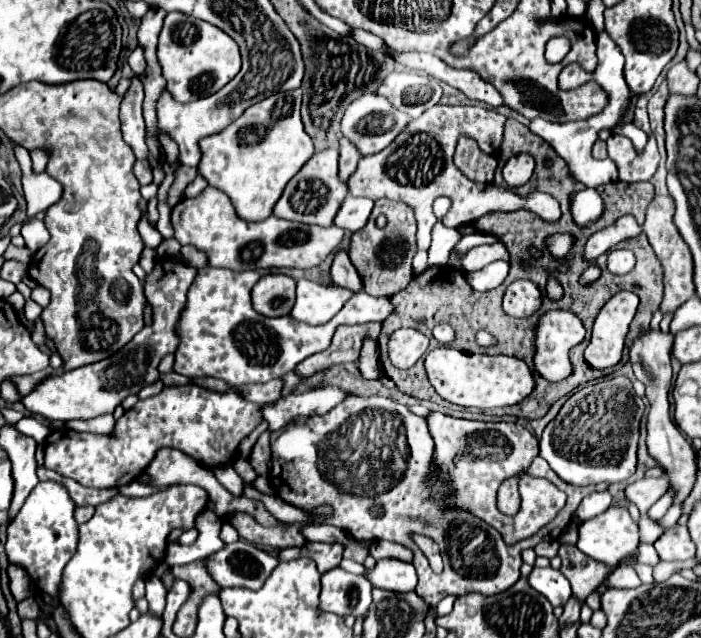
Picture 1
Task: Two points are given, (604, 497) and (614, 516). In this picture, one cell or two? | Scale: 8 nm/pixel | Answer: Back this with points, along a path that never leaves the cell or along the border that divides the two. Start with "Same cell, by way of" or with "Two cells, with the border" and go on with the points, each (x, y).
Two cells, with the border (578, 524), (593, 519), (596, 516), (599, 516), (600, 514), (606, 512), (606, 510), (608, 510), (608, 508), (611, 505), (613, 505)

